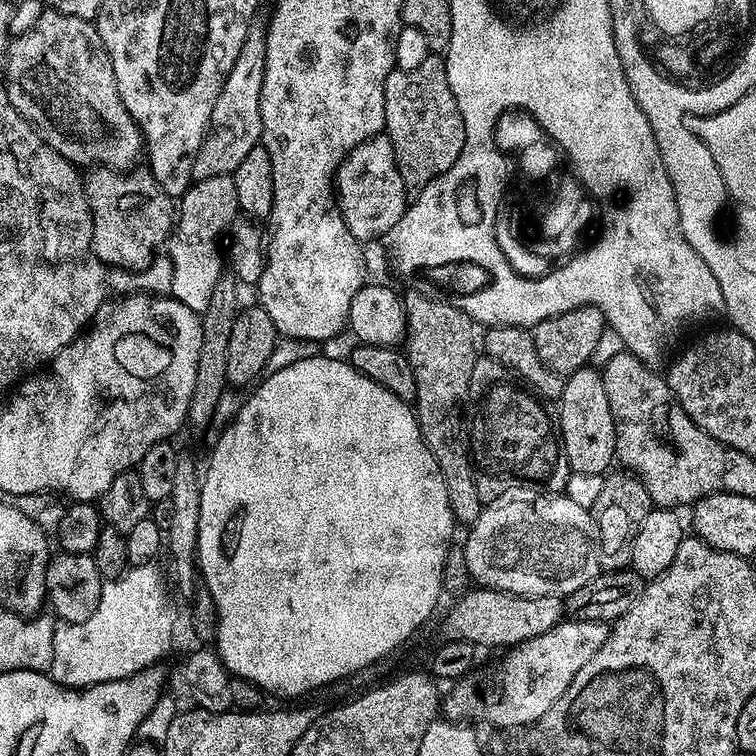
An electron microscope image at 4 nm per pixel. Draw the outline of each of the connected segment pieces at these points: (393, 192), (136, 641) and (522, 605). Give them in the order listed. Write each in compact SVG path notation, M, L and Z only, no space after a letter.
M381 134L373 140L358 145L340 163L336 170L334 192L338 197L340 213L354 238L361 242L387 237L404 217L410 203L409 189L402 182L394 146L387 135Z
M155 563L128 571L114 580L105 580L98 602L98 610L77 624L57 623L53 630L52 667L50 675L57 684L66 688L91 688L93 684L105 684L111 680L127 680L137 672L159 665L160 659L172 648L176 636L176 608L168 597L164 576Z
M473 587L455 601L448 612L448 625L444 636L449 640L469 640L477 646L507 650L546 634L555 624L565 619L566 608L558 596L515 596L509 592L498 592L495 588Z

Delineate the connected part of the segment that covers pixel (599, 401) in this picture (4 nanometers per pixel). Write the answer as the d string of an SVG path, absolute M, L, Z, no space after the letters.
M592 366L571 372L565 379L558 408L558 440L562 445L562 456L566 464L568 460L569 469L582 474L607 473L611 469L608 467L616 460L616 427L610 402L606 398L603 375Z

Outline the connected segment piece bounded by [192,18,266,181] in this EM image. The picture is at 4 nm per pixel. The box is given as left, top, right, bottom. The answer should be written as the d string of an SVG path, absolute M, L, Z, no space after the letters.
M263 19L252 21L246 34L246 42L242 42L242 50L218 94L218 102L214 102L214 110L210 114L208 133L204 135L202 146L198 150L198 158L194 158L193 181L214 178L218 175L231 176L238 162L250 154L260 143L262 134L262 82L266 66L266 42L264 34L266 24Z

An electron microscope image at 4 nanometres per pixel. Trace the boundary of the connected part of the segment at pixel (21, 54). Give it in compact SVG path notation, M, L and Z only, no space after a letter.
M44 10L32 29L17 35L9 43L6 59L9 60L6 87L14 110L22 114L22 118L39 132L53 150L77 166L88 164L97 168L114 168L122 173L137 167L136 159L139 156L141 159L144 138L134 118L130 118L122 106L114 66L95 23L87 20L74 22L70 16Z

